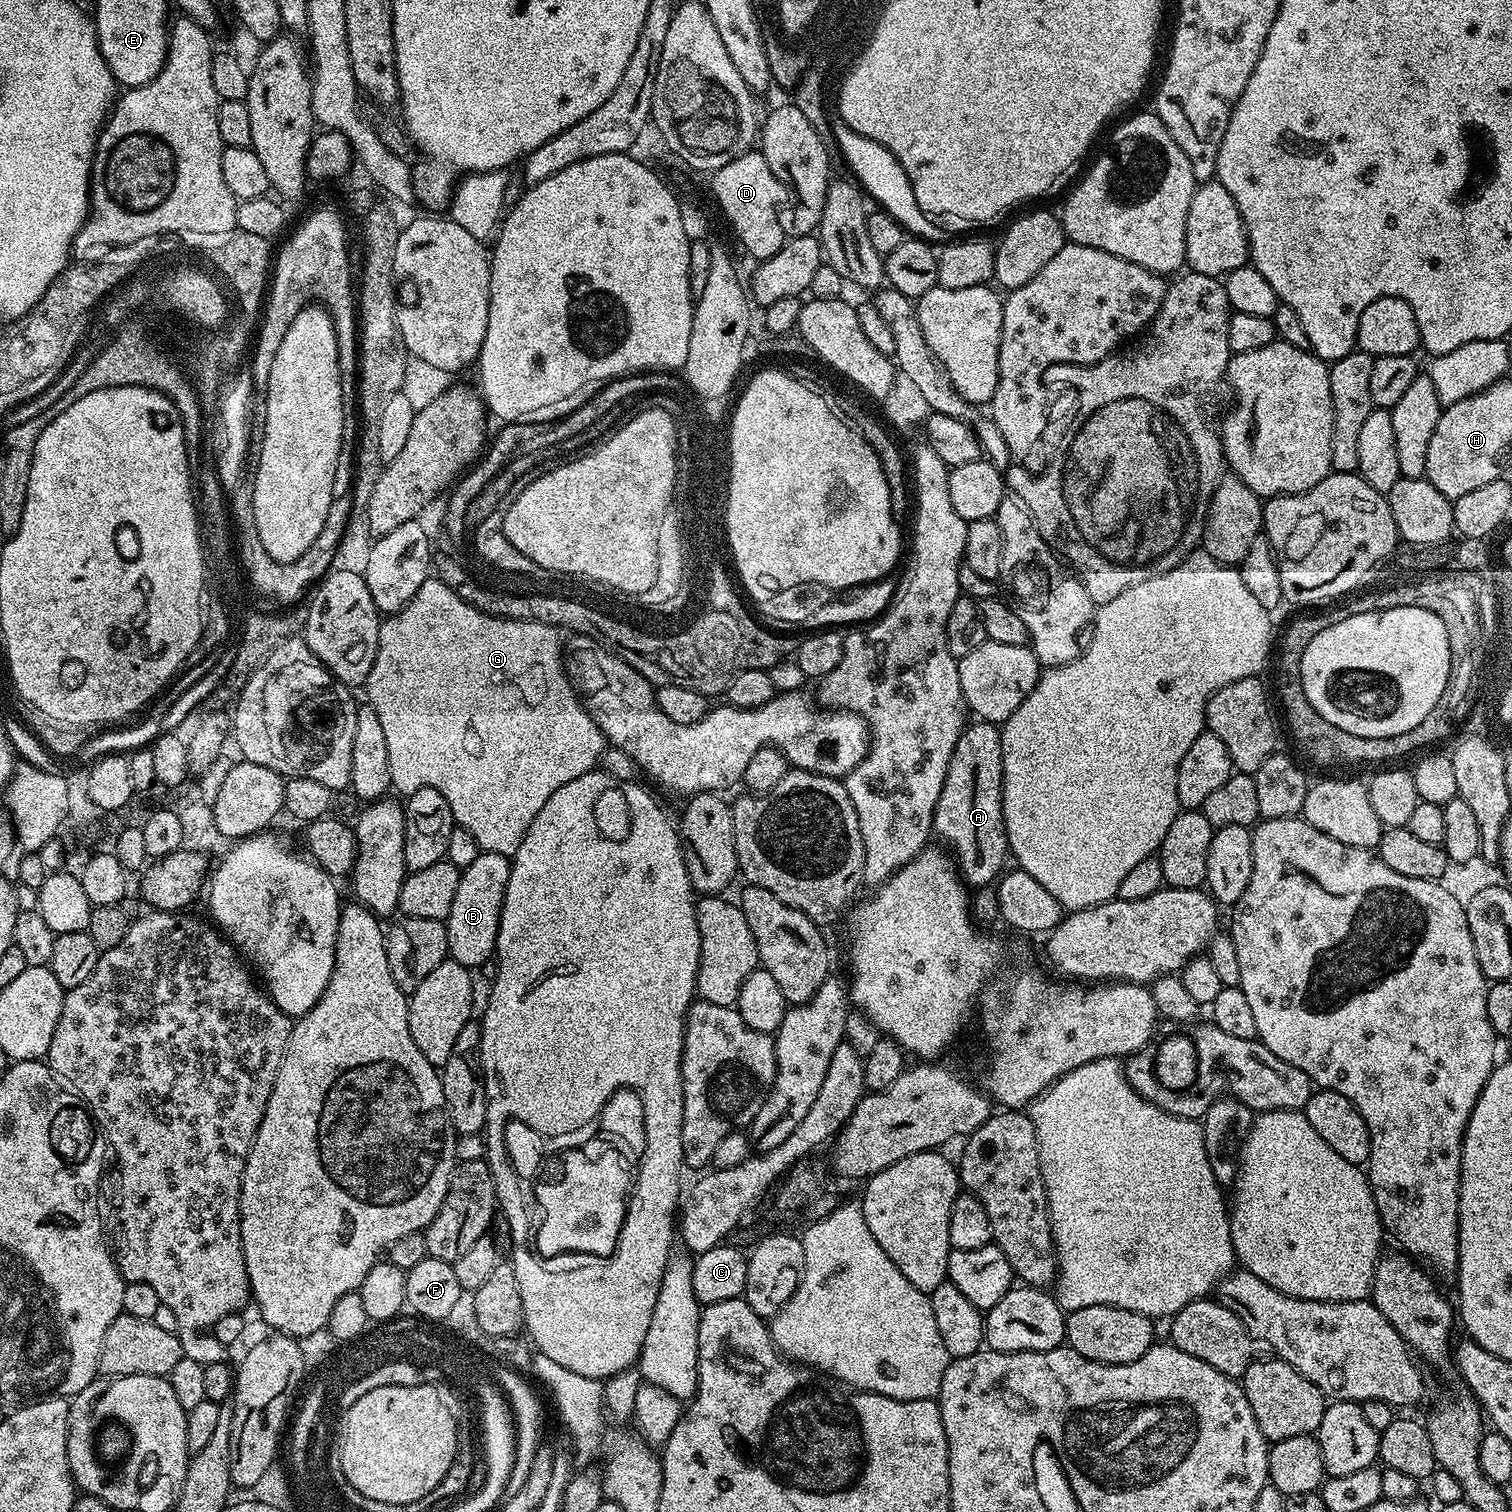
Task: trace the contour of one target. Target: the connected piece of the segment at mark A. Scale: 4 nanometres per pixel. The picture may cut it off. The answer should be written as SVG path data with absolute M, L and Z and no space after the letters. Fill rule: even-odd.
M972 722L965 727L964 732L958 738L958 746L954 746L954 754L950 758L950 766L946 770L946 782L943 783L942 794L939 795L938 806L935 807L935 818L933 820L933 831L944 838L948 843L954 845L953 855L961 870L961 877L971 887L977 888L991 885L1003 871L1005 860L1008 860L1008 835L1005 832L1005 818L1002 814L1002 742L1000 741L1000 728L995 724L987 722Z

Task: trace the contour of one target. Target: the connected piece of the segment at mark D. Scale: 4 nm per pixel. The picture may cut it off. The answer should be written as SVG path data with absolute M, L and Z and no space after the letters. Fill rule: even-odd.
M759 150L743 152L732 162L726 162L726 166L711 173L710 180L712 196L725 222L732 227L741 246L753 256L753 261L759 262L778 254L778 250L782 250L786 243L778 211L782 204L782 189L770 166L766 166L766 158L762 153Z

